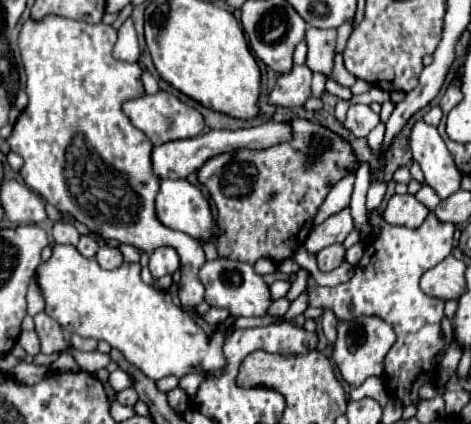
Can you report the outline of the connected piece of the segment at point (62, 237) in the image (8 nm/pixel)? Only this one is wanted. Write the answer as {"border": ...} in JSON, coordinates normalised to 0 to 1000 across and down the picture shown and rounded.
{"border":[[[117,528],[113,533],[113,566],[117,566],[117,575],[151,575],[151,580],[163,580],[168,547],[151,528]]]}

